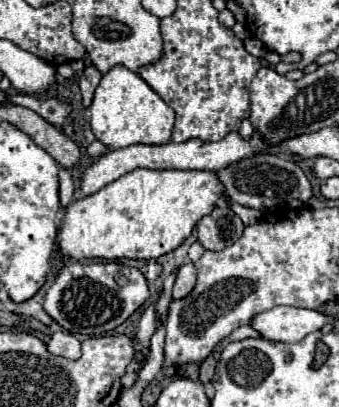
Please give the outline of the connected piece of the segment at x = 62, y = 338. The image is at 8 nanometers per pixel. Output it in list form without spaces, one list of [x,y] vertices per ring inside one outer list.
[[[56,331],[50,341],[48,341],[48,351],[54,355],[64,355],[68,359],[78,359],[80,357],[80,341],[64,331]]]

